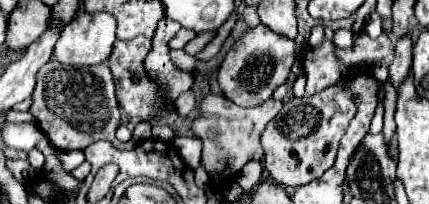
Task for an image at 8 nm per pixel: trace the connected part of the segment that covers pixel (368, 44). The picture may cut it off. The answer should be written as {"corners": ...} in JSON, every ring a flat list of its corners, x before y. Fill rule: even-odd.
{"corners":[[365,32,353,34,353,48,335,48,337,58,345,66,373,66,379,60,385,60,393,54,393,42,383,32,379,38,369,38],[357,38,357,40,355,40]]}

